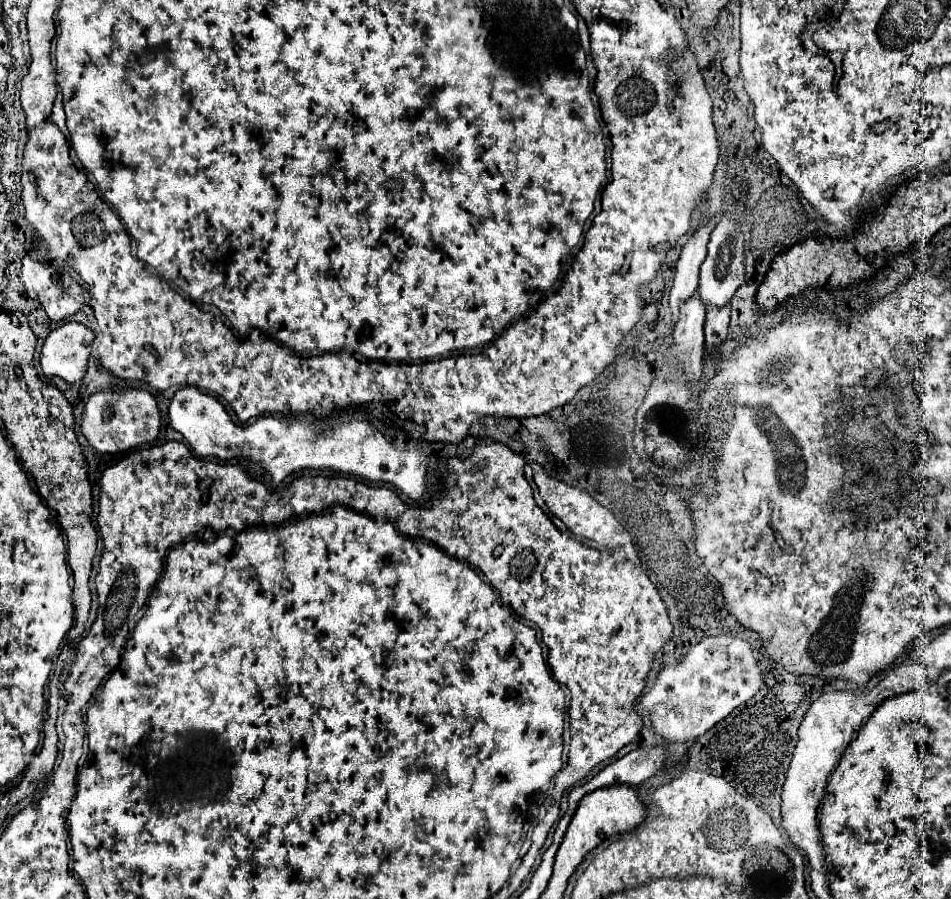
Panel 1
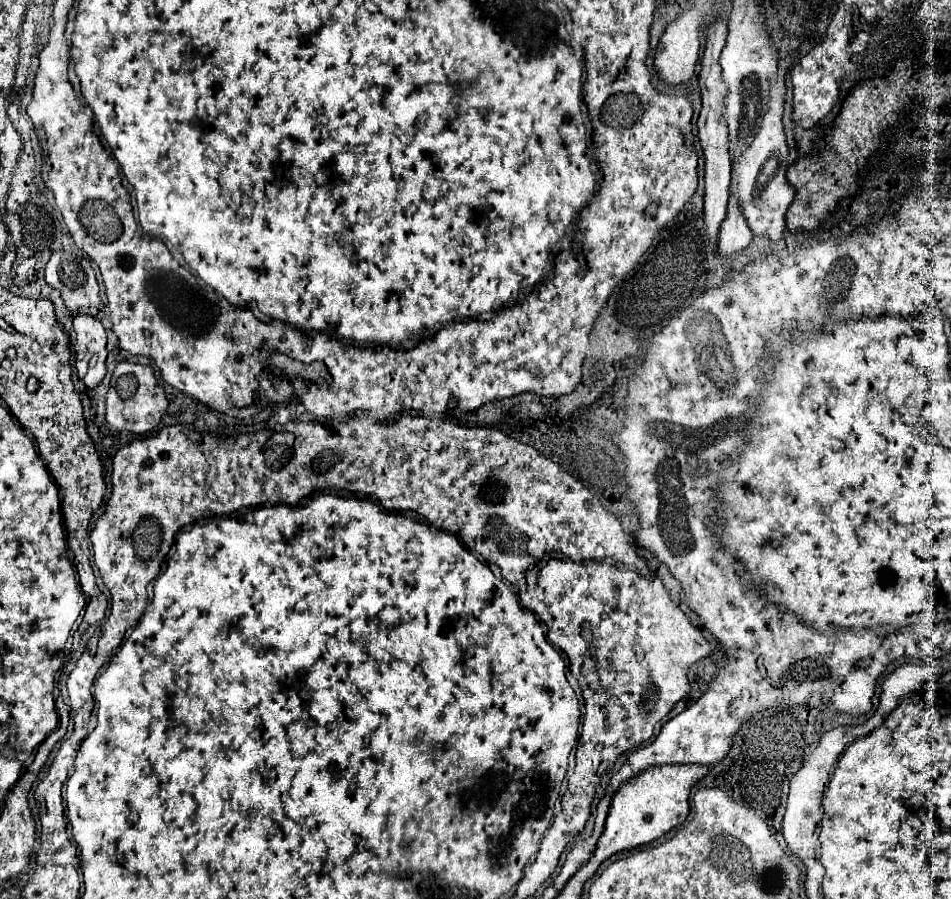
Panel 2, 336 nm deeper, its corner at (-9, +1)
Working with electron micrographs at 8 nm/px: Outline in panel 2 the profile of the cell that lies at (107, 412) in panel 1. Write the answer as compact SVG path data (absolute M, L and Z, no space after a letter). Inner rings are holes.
M121 362L113 372L111 384L113 388L109 388L107 392L107 414L105 414L107 424L117 432L131 432L137 436L149 434L161 422L169 406L163 388L157 384L153 376L153 370L149 366Z

